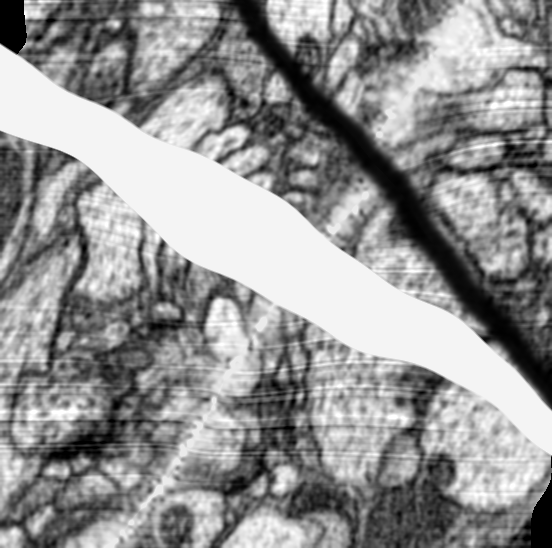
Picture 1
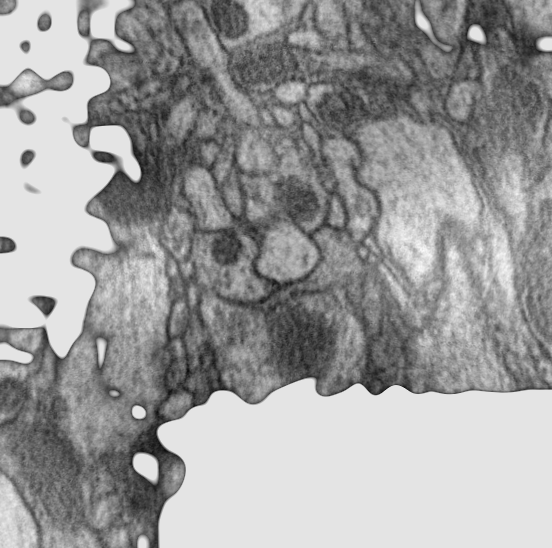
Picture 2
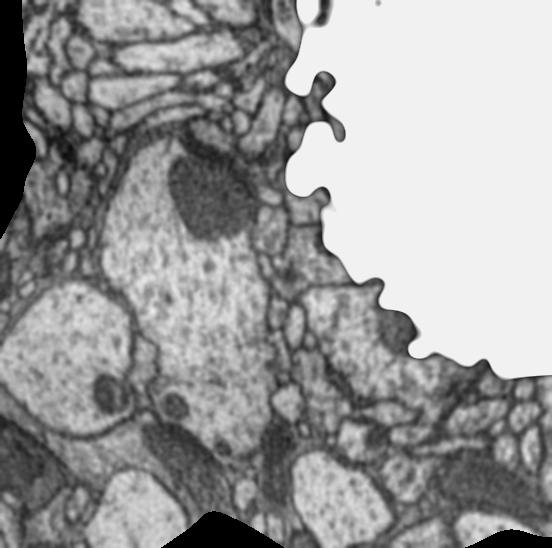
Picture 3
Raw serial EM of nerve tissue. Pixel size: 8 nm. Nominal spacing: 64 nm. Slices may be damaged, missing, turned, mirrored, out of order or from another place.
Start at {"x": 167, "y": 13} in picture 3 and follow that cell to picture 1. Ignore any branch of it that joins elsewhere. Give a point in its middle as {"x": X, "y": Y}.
{"x": 515, "y": 104}

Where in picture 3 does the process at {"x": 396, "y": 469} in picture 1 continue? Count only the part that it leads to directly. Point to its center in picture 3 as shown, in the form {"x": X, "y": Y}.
{"x": 145, "y": 354}

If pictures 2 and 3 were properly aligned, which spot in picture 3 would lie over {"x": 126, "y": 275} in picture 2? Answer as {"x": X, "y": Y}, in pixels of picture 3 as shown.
{"x": 215, "y": 283}

